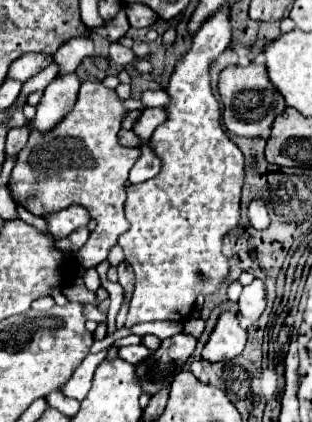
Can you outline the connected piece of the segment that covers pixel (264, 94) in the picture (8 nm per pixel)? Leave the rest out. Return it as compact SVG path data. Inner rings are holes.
M249 64L249 66L229 66L221 72L219 76L219 96L223 102L223 124L227 132L235 136L245 136L245 138L257 138L263 130L271 128L273 120L285 110L285 100L277 90L273 90L273 84L269 78L265 78L265 66L263 64Z

